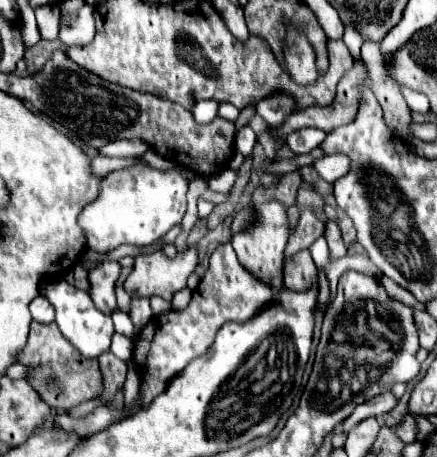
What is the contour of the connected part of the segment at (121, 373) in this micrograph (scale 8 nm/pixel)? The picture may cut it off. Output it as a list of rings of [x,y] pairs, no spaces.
[[[104,353],[98,357],[98,363],[100,363],[100,371],[102,371],[102,393],[100,397],[110,403],[114,399],[114,395],[120,391],[120,387],[124,385],[124,379],[126,379],[126,361],[114,357],[112,353]]]

